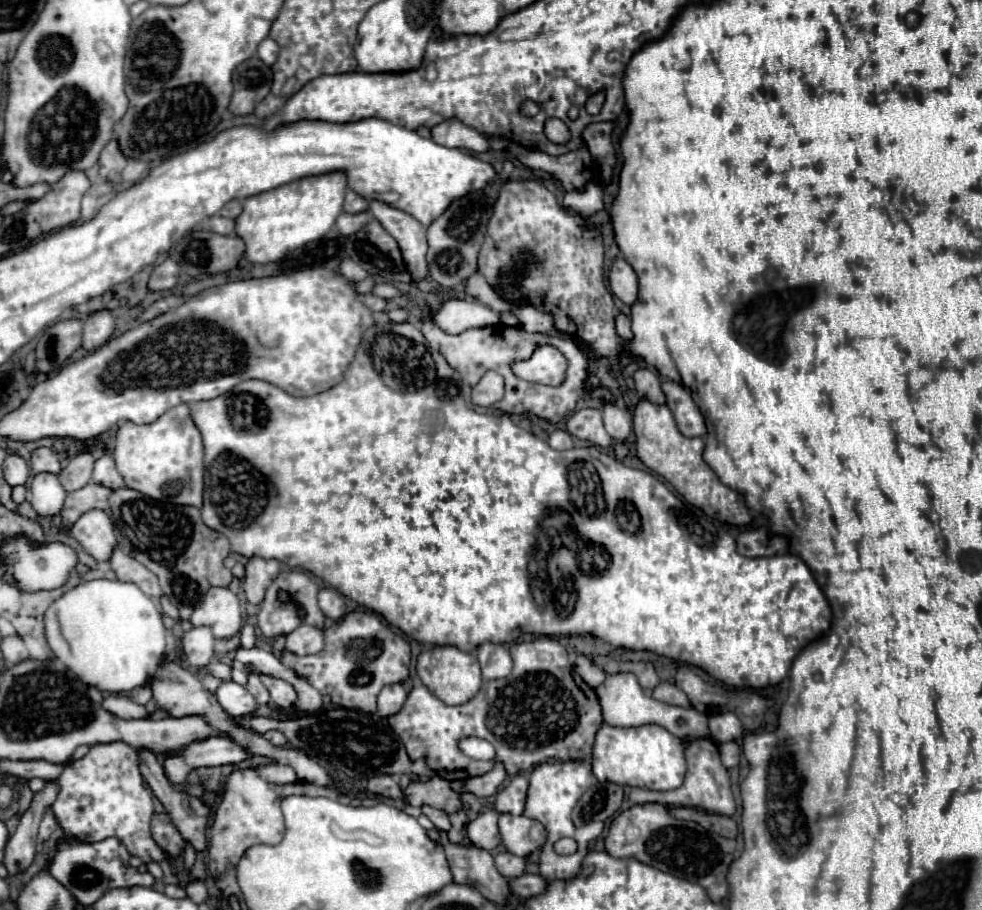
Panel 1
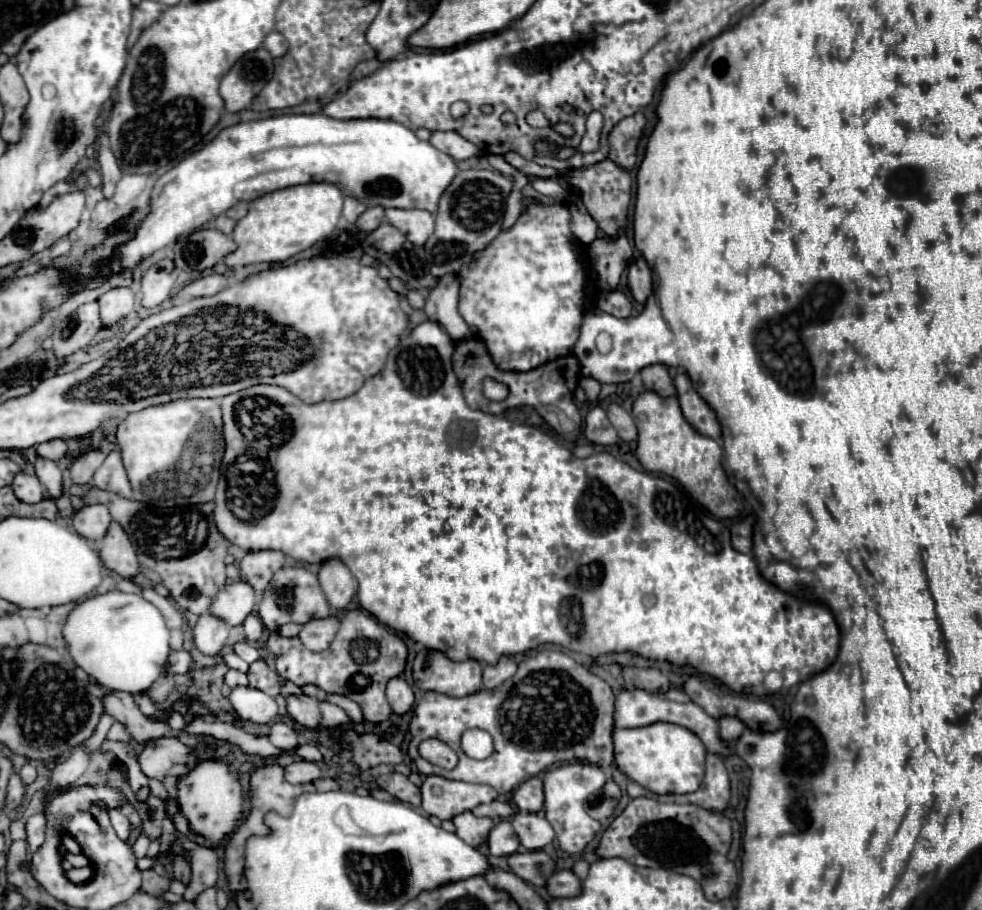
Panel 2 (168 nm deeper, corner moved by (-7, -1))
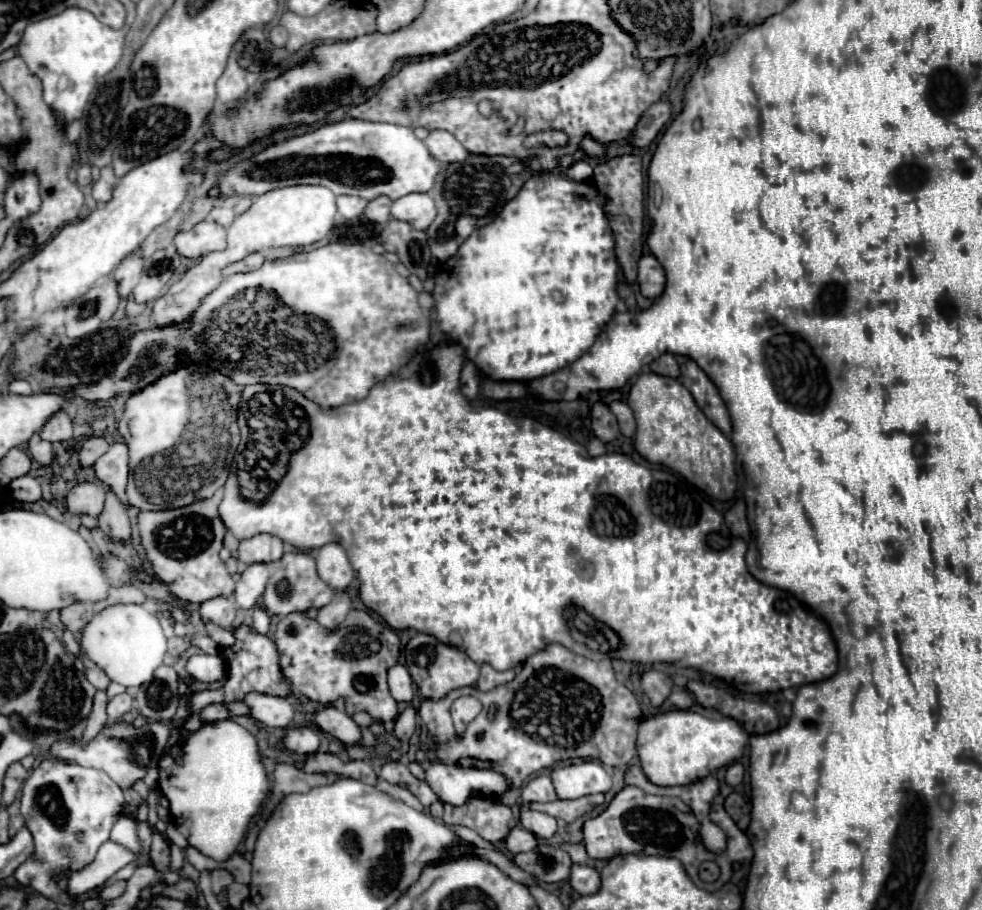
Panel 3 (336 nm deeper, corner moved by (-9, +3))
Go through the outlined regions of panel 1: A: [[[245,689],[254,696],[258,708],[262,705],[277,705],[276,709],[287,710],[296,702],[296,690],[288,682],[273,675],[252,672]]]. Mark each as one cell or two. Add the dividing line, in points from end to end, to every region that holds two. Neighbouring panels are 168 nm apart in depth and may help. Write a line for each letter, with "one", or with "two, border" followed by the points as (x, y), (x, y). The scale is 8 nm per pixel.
A: two, border (261, 674), (260, 679), (268, 692), (270, 704)

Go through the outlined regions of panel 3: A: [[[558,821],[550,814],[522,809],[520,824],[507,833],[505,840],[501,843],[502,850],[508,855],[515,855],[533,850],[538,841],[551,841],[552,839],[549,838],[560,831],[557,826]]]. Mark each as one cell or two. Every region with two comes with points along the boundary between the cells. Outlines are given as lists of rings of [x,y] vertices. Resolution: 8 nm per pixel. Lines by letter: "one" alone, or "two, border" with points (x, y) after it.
A: two, border (519, 826), (527, 829), (538, 840)

